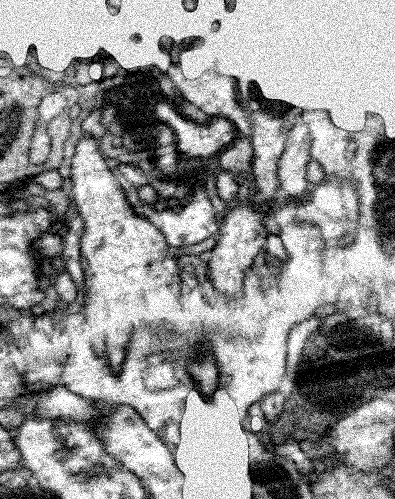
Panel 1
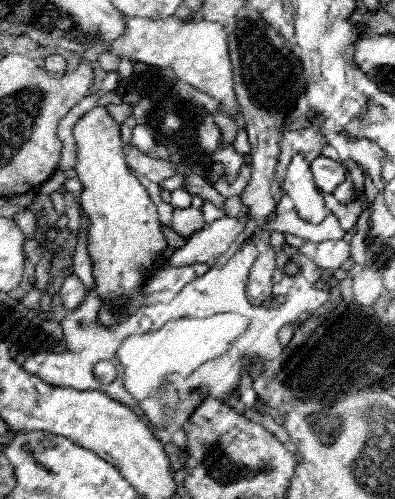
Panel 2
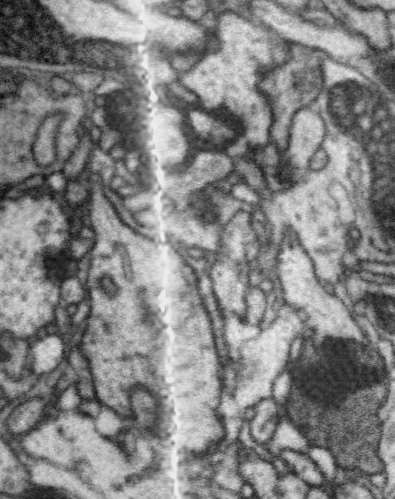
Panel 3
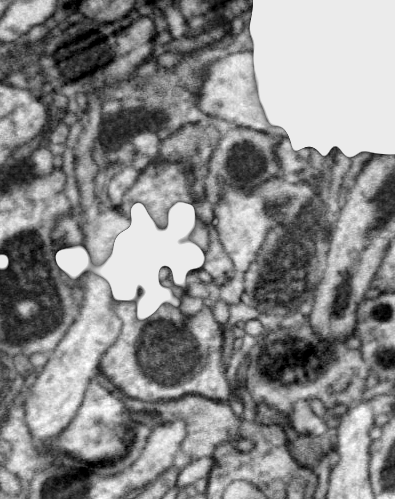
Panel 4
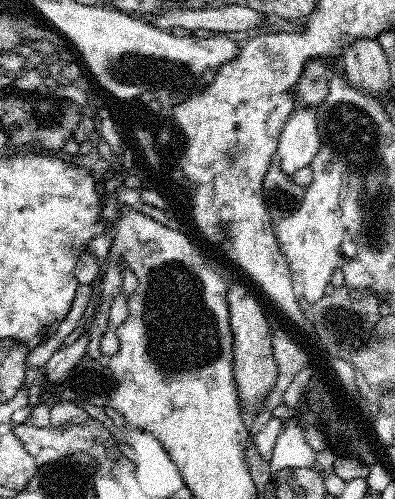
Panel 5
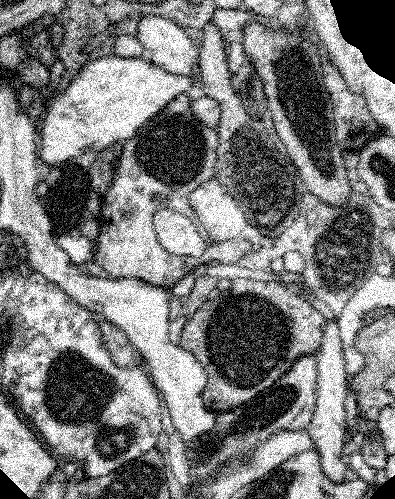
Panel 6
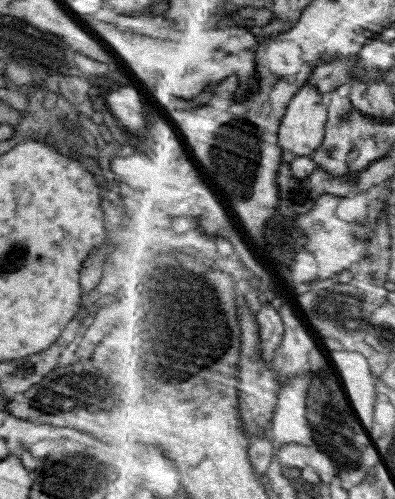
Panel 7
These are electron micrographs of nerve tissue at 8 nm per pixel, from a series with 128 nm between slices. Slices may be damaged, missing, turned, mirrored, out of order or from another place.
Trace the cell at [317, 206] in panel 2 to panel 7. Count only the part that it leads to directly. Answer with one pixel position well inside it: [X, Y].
[302, 130]

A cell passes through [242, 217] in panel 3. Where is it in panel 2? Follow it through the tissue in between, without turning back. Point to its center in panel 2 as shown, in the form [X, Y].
[268, 79]

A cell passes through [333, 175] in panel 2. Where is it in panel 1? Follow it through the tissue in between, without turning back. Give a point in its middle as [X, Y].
[316, 175]

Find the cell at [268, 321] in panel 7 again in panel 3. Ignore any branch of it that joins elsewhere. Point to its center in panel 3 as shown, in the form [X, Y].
[256, 300]

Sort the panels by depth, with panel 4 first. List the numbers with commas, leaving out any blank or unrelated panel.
4, 6, 7, 5, 3, 1, 2

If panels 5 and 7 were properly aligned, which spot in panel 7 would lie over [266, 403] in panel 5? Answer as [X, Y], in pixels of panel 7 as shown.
[267, 398]

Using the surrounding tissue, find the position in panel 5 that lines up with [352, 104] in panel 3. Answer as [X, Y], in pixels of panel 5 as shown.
[343, 121]

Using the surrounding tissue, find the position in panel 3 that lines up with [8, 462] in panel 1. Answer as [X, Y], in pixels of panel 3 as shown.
[2, 474]

